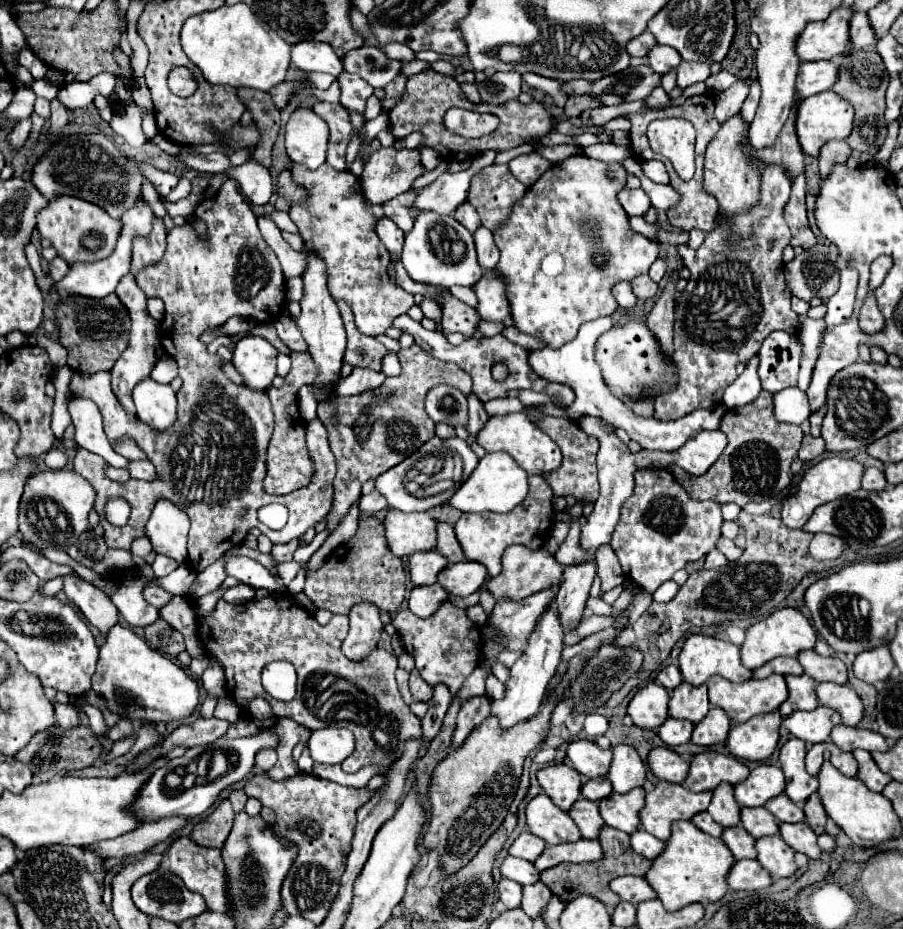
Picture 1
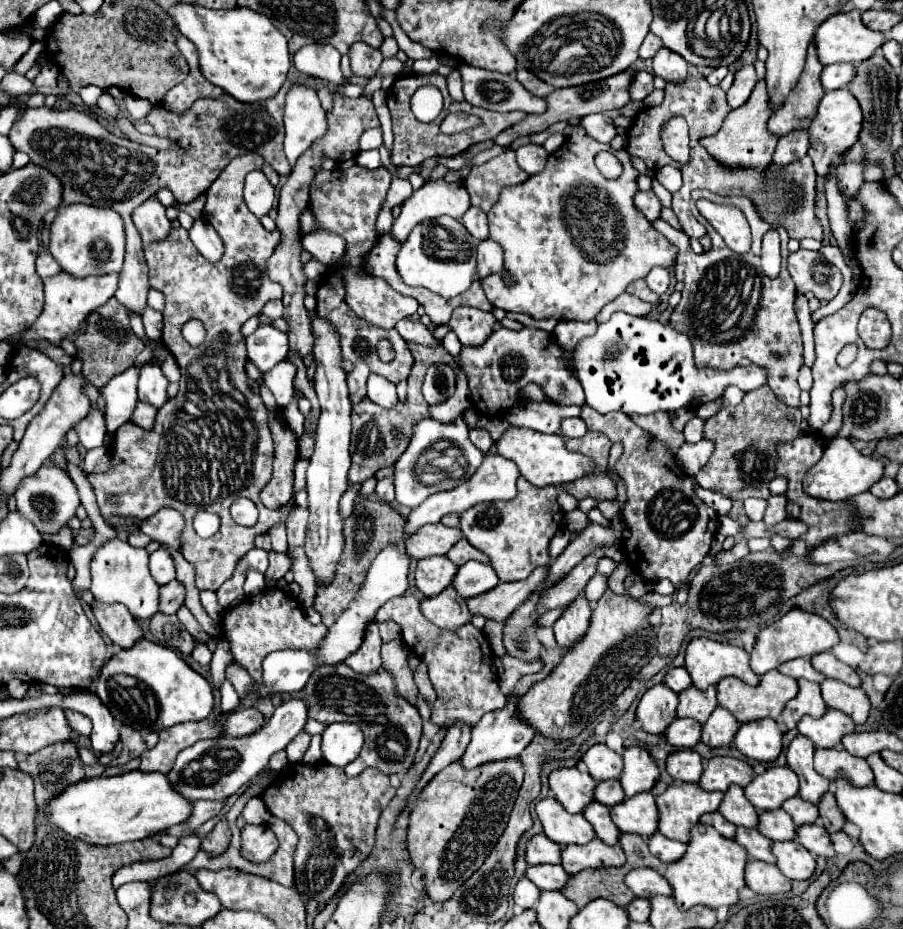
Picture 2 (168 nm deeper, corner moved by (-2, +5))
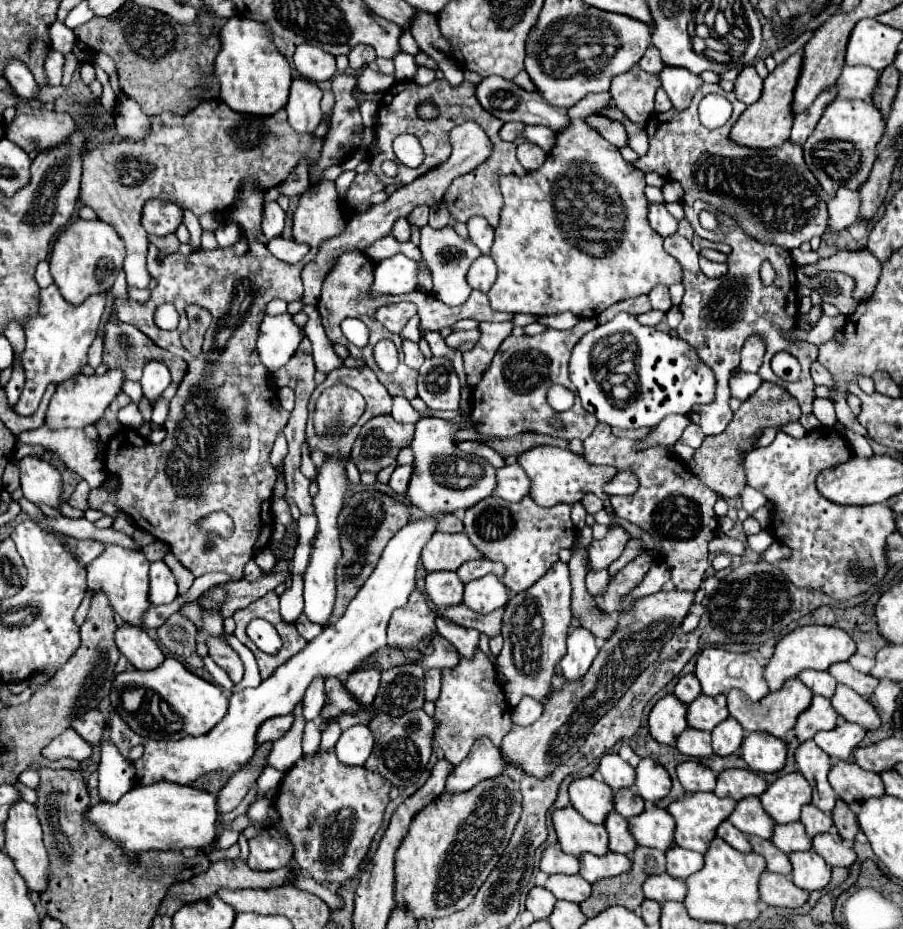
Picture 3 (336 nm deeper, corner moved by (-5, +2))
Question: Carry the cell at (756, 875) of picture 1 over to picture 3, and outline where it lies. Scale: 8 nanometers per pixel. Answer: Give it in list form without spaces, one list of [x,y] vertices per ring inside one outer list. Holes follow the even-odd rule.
[[[764,872],[760,878],[760,900],[778,908],[800,908],[808,902],[808,892],[796,888],[788,876]]]

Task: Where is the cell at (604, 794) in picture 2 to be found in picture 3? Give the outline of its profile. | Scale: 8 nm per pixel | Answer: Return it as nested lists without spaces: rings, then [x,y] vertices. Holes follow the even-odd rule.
[[[624,788],[624,790],[616,790],[616,812],[622,814],[624,818],[632,818],[640,812],[644,812],[644,800],[640,800],[640,796],[632,790],[632,788]]]

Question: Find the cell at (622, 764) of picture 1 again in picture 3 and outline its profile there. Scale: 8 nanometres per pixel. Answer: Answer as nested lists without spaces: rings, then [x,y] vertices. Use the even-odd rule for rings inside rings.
[[[644,758],[636,768],[636,790],[648,802],[656,804],[658,800],[670,794],[672,782],[662,764],[652,758]]]

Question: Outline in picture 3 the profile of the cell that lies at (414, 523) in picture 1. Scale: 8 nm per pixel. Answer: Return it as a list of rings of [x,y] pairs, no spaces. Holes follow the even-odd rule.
[[[436,532],[422,550],[422,564],[428,572],[458,570],[460,564],[480,558],[484,558],[484,554],[476,550],[466,534]]]

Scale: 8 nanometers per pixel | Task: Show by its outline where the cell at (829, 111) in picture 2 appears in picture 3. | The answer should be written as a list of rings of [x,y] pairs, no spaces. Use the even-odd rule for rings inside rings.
[[[836,98],[826,106],[816,130],[804,144],[804,160],[830,198],[836,196],[842,186],[856,192],[860,184],[868,180],[876,160],[876,146],[884,136],[884,130],[886,122],[882,112],[870,102]]]

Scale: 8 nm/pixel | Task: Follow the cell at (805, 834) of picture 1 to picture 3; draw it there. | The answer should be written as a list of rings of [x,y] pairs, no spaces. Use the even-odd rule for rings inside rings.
[[[836,830],[816,836],[814,838],[814,850],[826,860],[826,864],[830,864],[830,868],[834,868],[834,866],[850,868],[856,862],[854,848],[844,846],[842,836]]]

